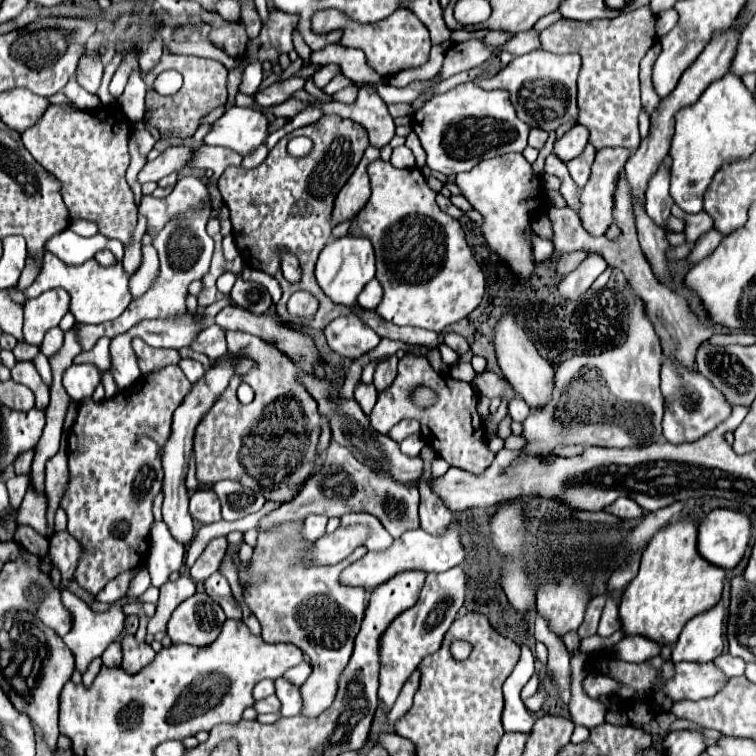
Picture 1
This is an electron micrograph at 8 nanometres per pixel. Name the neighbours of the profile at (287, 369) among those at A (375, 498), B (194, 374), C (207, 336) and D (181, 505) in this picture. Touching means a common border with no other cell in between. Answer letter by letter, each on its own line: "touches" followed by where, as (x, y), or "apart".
A: touches (307, 480)
B: apart
C: touches (226, 342)
D: touches (207, 412)

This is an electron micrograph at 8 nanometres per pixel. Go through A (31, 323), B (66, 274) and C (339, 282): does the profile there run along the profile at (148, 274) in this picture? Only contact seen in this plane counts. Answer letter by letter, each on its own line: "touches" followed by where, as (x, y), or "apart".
A: apart
B: touches (129, 289)
C: apart

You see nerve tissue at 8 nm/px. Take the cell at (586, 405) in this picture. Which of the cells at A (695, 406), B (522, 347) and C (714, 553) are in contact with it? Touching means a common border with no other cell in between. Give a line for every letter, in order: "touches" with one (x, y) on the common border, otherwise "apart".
A: touches (662, 397)
B: touches (549, 394)
C: apart

